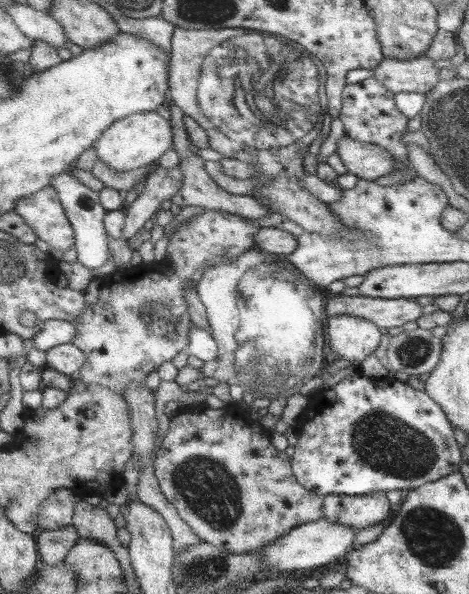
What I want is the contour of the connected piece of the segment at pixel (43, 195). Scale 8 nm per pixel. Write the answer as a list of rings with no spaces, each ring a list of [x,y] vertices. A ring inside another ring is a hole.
[[[51,185],[33,196],[22,198],[16,211],[49,247],[65,253],[76,245],[71,220],[60,195]]]

